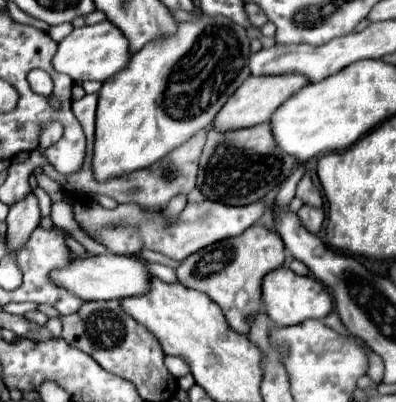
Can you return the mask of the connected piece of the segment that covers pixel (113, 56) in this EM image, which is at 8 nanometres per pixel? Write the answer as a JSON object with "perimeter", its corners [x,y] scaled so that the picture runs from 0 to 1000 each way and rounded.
{"perimeter":[[[263,50],[253,60],[237,60],[237,65],[187,70],[146,109],[146,124],[141,124],[136,144],[131,144],[136,174],[141,179],[157,179],[157,184],[172,184],[187,204],[212,204],[212,199],[268,204],[273,194],[283,194],[288,179],[308,174],[308,164],[318,164],[318,154],[328,154],[323,100],[273,50]]]}

